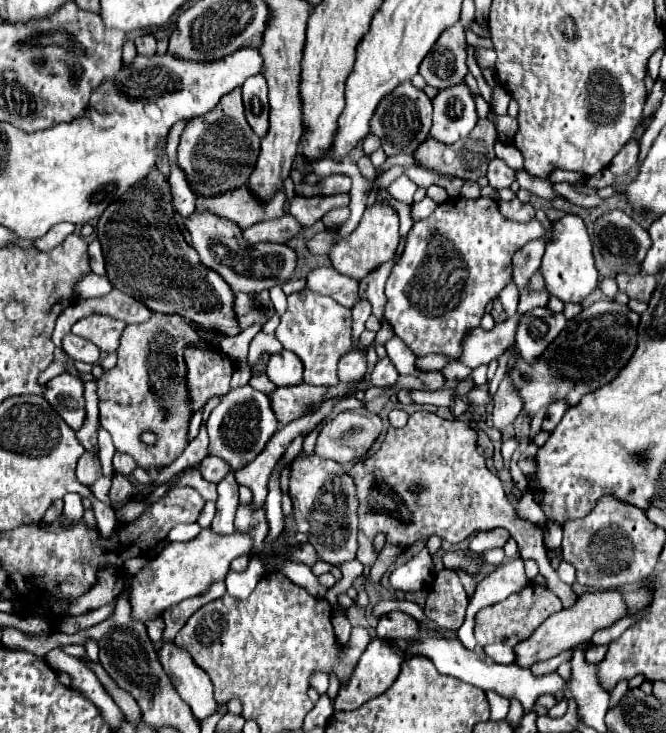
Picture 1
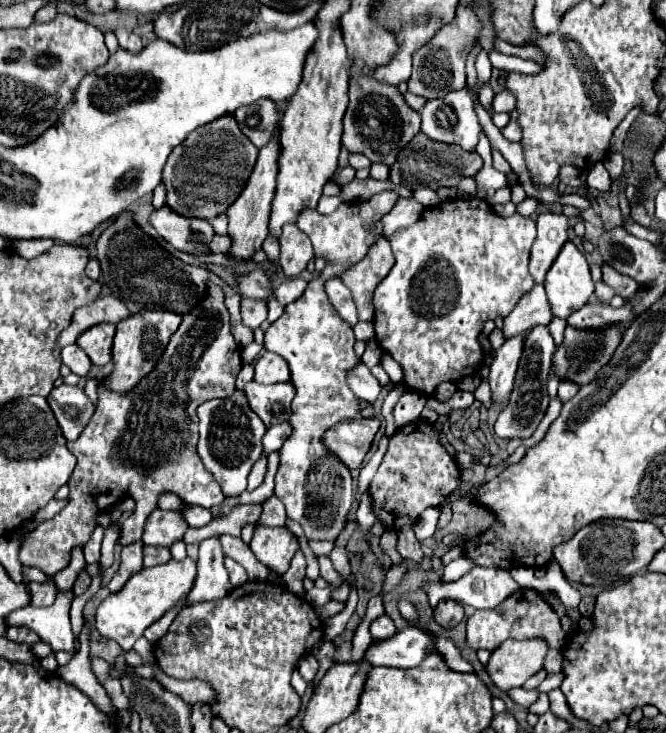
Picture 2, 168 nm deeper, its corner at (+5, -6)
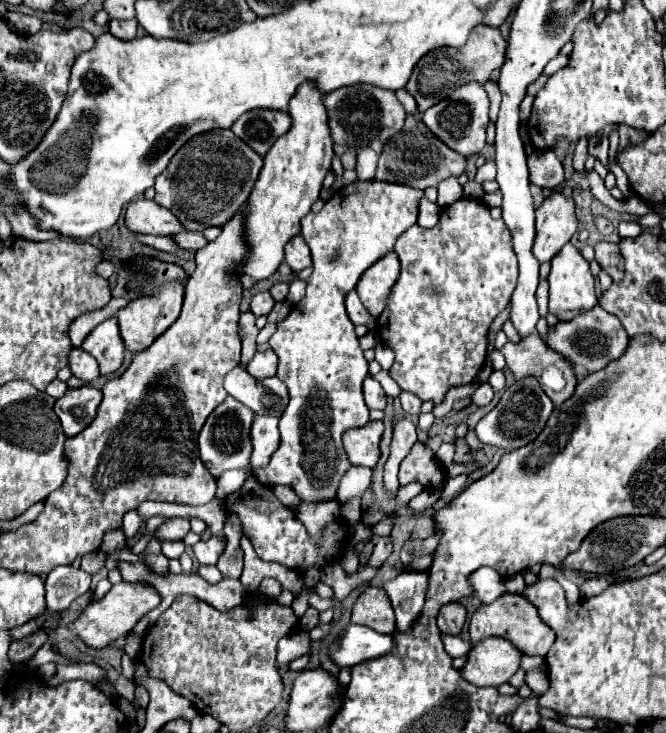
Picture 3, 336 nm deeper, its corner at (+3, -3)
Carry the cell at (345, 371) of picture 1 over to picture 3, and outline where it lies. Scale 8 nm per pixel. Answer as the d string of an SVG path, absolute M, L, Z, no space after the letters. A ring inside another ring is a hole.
M366 376L366 380L364 380L364 398L366 398L366 406L370 410L372 408L384 410L384 406L386 406L386 394L372 376Z

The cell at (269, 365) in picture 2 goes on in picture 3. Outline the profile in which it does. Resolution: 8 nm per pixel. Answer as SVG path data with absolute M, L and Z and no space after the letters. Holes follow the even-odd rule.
M268 348L268 350L258 350L258 352L254 354L254 358L248 362L246 370L248 370L254 378L258 378L258 380L276 376L276 370L278 370L278 356L274 354L272 348Z

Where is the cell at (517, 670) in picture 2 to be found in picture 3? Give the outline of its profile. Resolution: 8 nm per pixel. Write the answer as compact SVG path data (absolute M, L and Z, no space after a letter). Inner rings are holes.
M488 638L472 646L468 662L462 674L476 686L494 686L508 682L516 670L524 652L504 638Z

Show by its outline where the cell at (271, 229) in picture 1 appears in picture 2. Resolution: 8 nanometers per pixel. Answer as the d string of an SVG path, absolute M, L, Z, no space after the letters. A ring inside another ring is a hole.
M216 235L216 237L212 237L212 243L208 247L212 253L226 253L230 249L230 239L228 239L228 235L222 235L222 237Z

